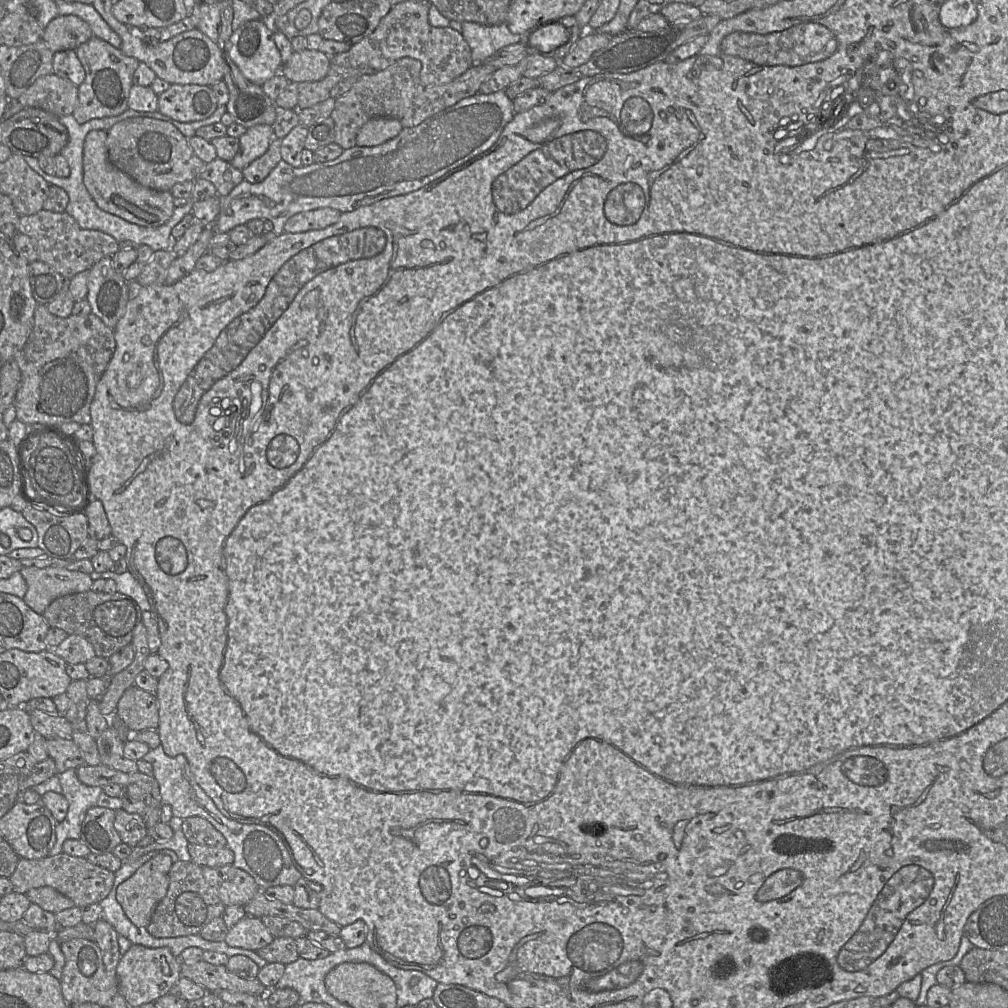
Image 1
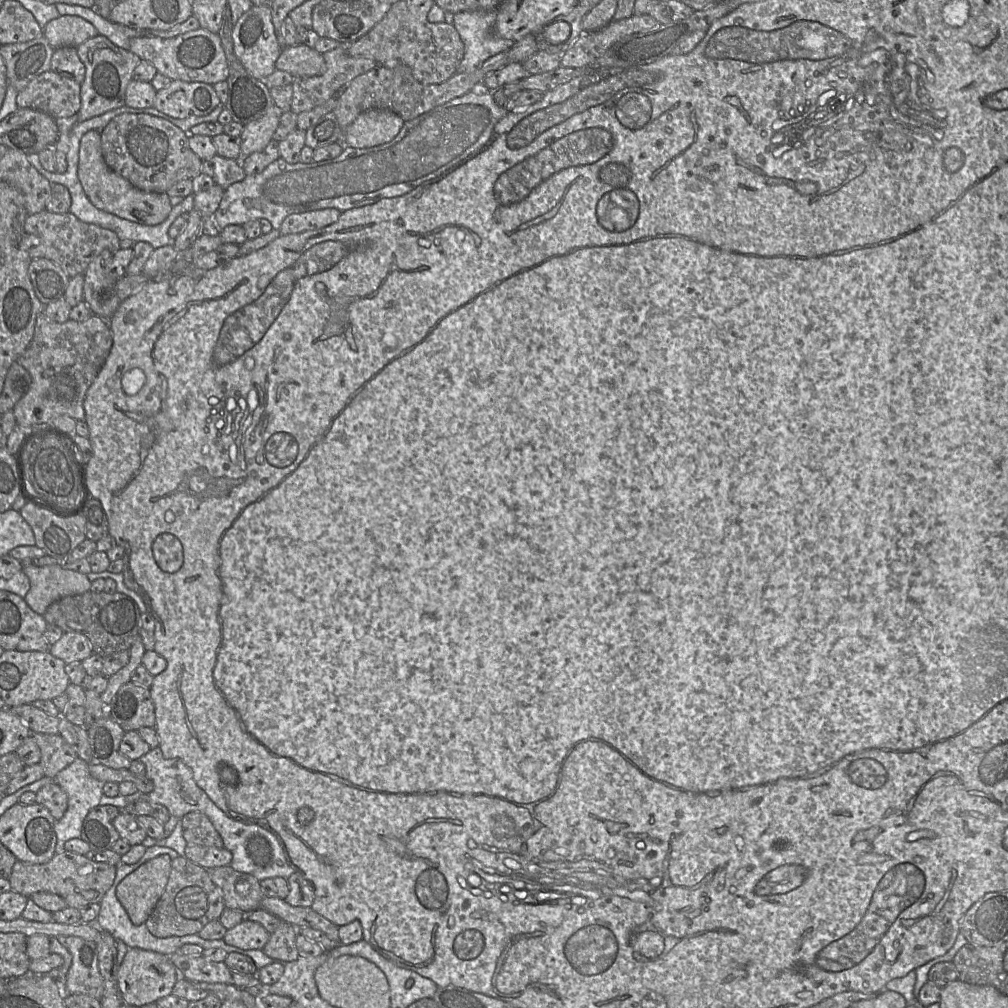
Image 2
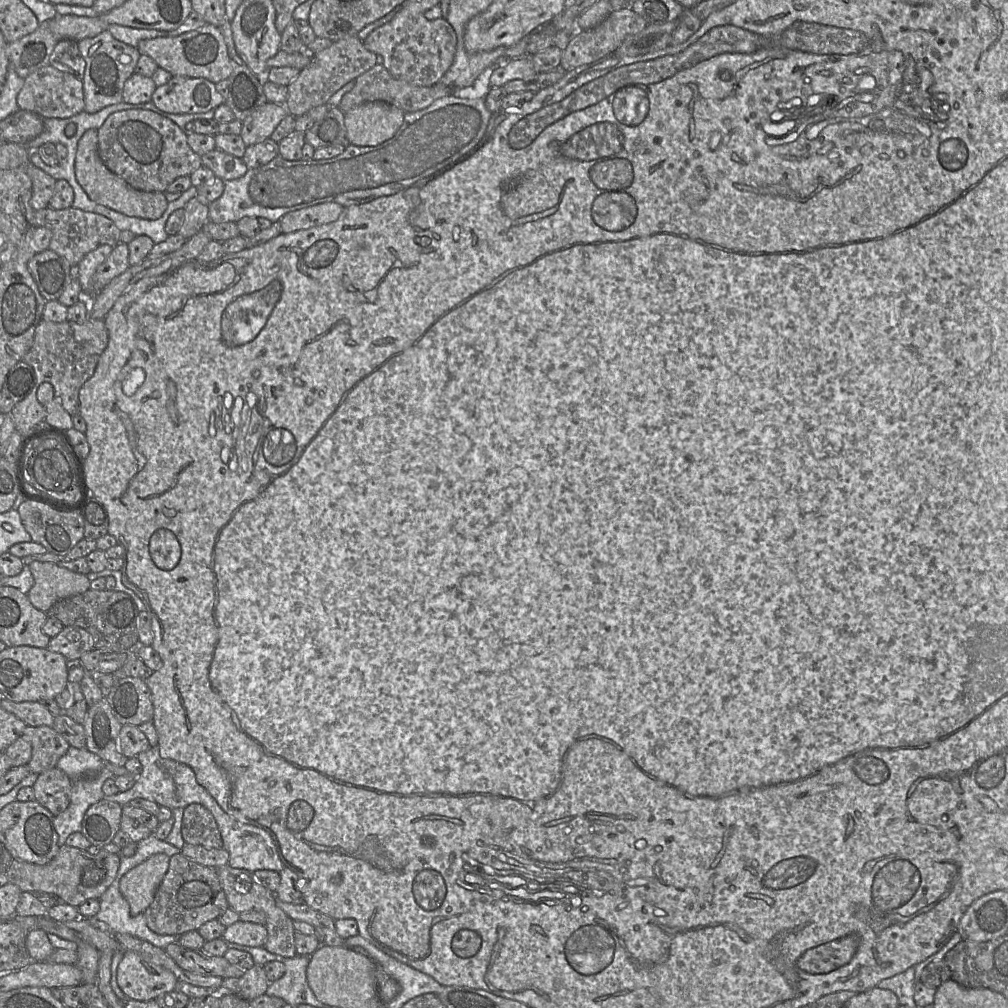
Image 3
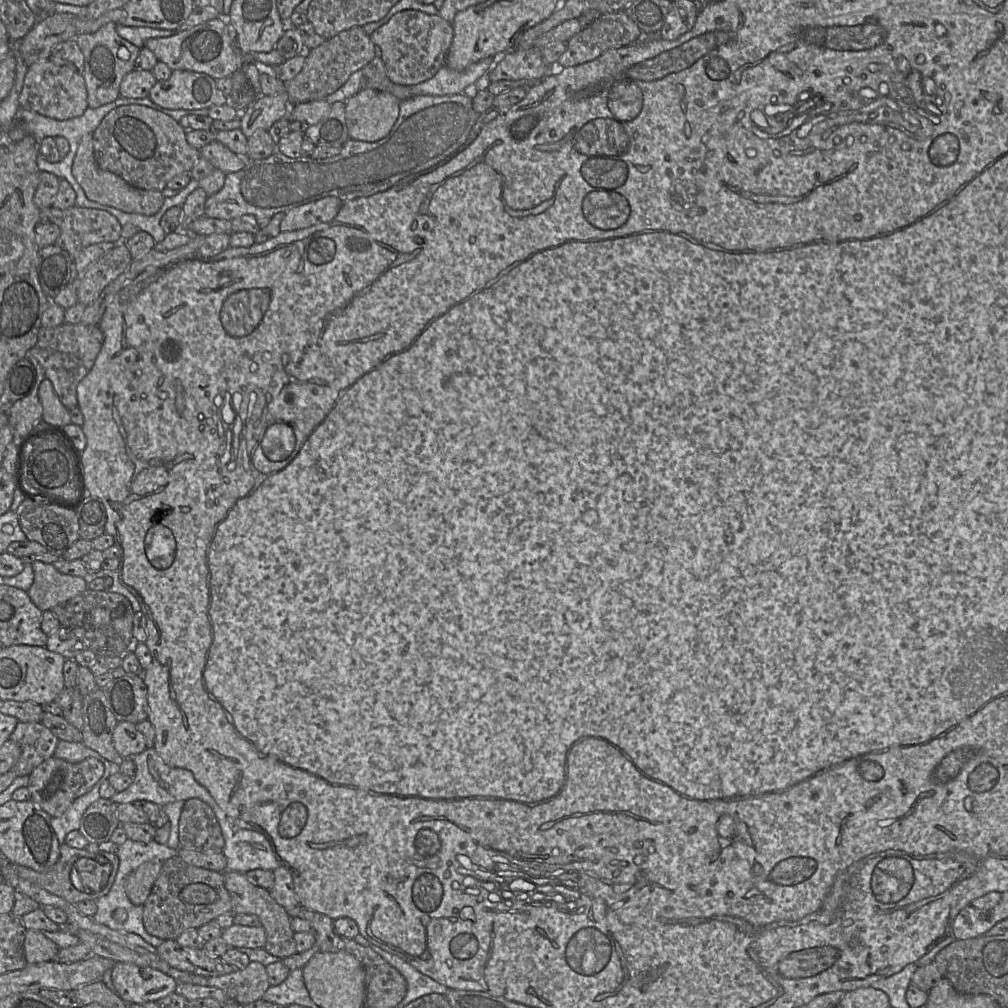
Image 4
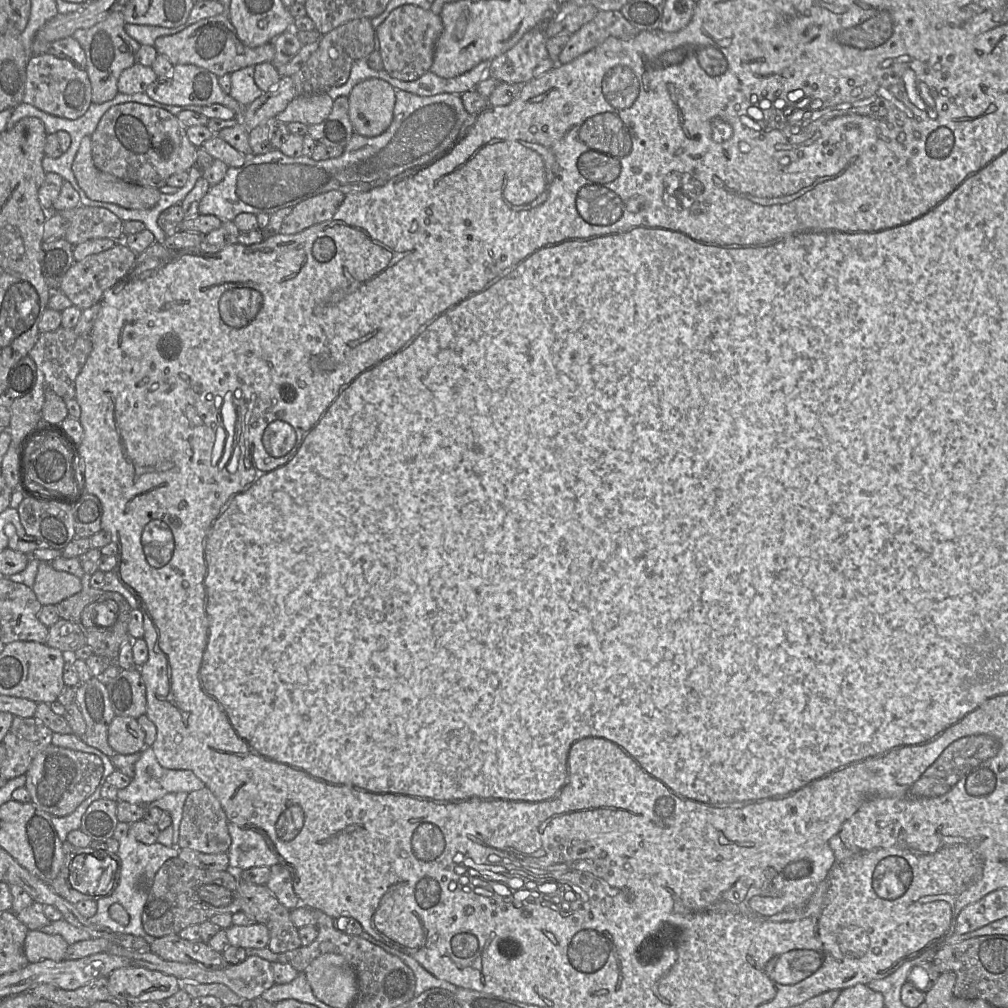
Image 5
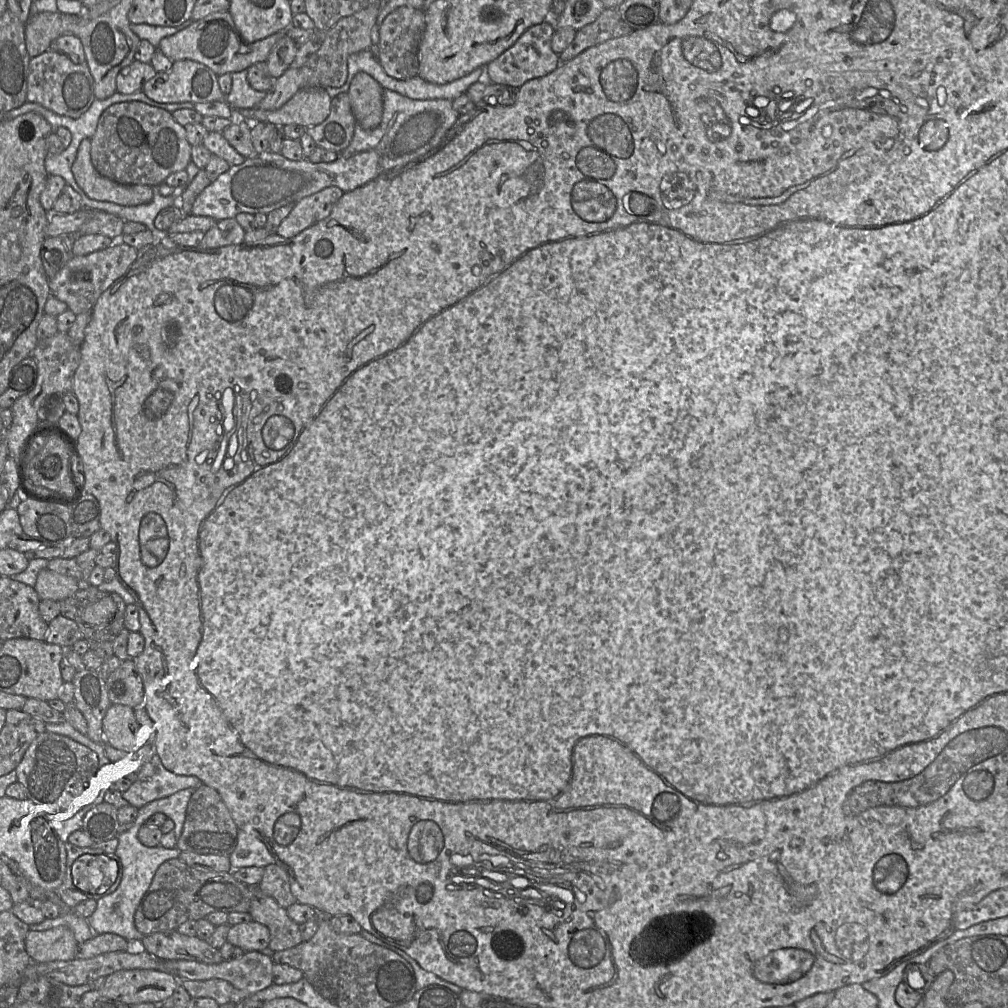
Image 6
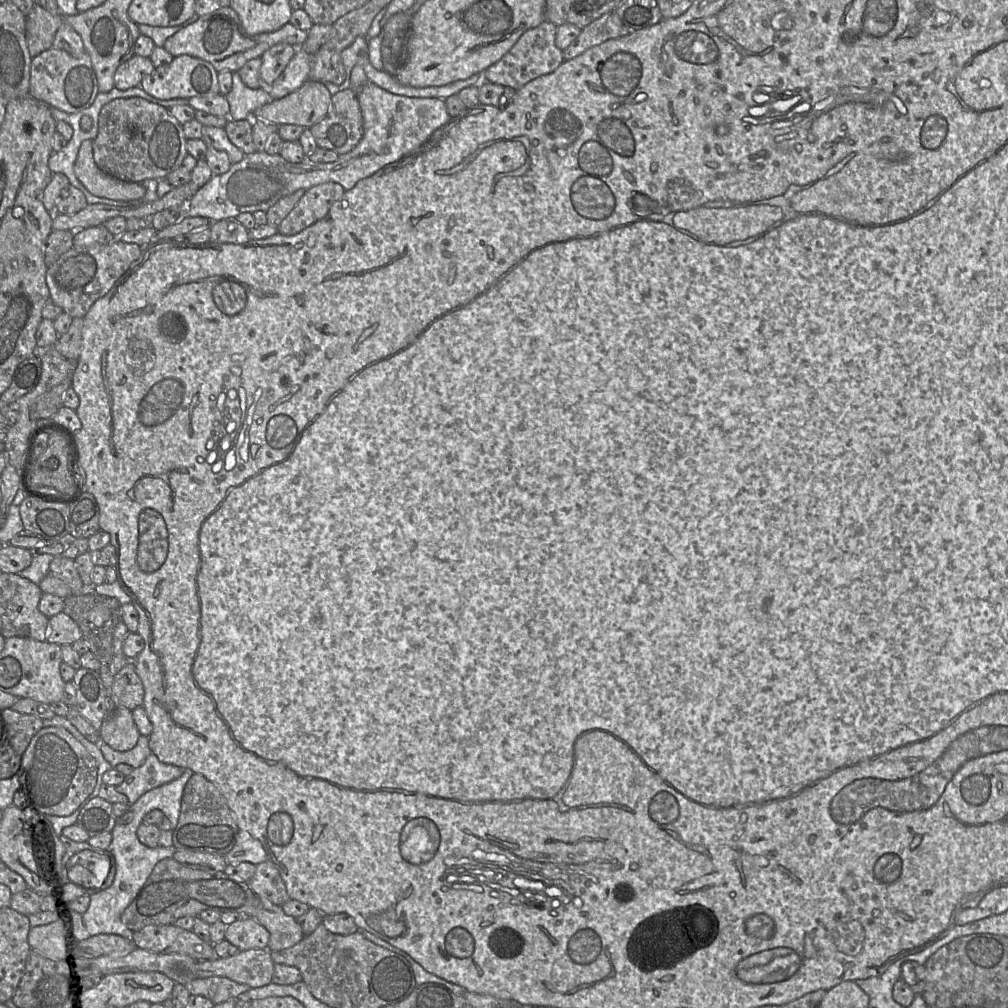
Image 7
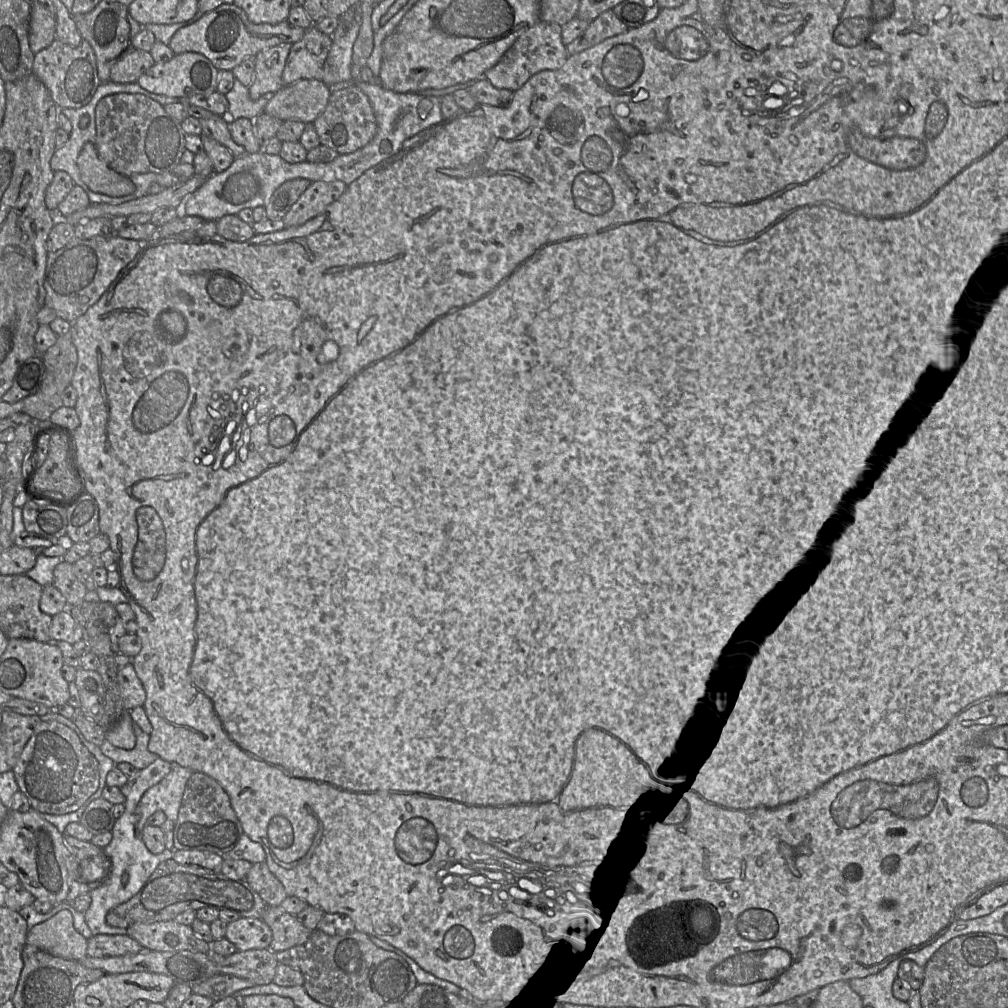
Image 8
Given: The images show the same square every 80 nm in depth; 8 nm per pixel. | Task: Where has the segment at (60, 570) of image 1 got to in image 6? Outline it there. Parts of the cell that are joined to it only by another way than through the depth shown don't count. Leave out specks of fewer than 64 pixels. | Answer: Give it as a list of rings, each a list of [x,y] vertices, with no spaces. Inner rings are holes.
[[[47,567],[38,573],[34,589],[40,600],[61,602],[73,596],[84,582],[53,572]]]

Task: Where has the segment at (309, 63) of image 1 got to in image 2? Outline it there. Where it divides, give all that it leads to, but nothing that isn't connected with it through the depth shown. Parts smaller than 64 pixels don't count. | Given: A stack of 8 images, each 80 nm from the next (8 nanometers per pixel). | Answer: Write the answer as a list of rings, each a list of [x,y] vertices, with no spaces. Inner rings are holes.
[[[321,38],[314,48],[301,43],[286,47],[275,62],[275,68],[290,73],[294,77],[310,77],[322,74],[325,69],[323,53],[337,48],[341,43]]]

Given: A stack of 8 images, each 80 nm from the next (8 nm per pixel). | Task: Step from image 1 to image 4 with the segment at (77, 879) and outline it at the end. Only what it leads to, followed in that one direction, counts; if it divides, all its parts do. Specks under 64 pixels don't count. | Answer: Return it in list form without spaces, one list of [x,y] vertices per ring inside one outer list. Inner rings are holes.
[[[65,842],[59,847],[59,858],[56,863],[45,872],[38,872],[31,868],[13,864],[15,873],[22,879],[25,879],[32,884],[35,884],[48,892],[57,895],[71,904],[77,904],[84,900],[96,901],[101,896],[106,895],[114,881],[118,872],[119,859],[116,853],[103,851],[101,855],[97,856],[88,852],[86,848],[77,849],[68,846]],[[82,858],[91,858],[98,861],[100,864],[109,862],[112,865],[111,874],[109,876],[107,885],[103,890],[94,893],[84,893],[78,890],[71,882],[70,872],[74,863]]]

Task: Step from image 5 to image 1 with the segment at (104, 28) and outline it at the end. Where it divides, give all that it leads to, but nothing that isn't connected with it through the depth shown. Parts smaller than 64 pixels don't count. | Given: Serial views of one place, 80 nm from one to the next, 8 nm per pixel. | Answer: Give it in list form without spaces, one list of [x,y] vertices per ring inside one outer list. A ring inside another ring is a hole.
[[[94,36],[75,51],[85,70],[85,79],[78,86],[77,104],[72,113],[75,120],[83,124],[96,118],[117,116],[129,109],[128,97],[133,85],[132,77],[140,62]]]

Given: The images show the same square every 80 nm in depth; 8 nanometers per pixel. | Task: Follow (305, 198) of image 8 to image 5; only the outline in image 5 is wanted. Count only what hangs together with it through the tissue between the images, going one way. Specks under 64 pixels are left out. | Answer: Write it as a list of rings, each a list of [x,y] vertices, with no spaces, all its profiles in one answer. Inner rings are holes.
[[[331,190],[300,202],[284,218],[280,233],[296,234],[312,225],[330,220],[344,197],[341,191]]]

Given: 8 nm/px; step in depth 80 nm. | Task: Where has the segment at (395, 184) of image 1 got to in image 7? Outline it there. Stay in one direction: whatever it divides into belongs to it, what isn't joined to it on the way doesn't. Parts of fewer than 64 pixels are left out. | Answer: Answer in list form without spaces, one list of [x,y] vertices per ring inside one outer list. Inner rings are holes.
[[[367,82],[356,93],[362,111],[364,133],[351,151],[328,163],[312,162],[307,158],[293,163],[285,160],[280,154],[270,155],[265,151],[244,155],[242,160],[233,163],[227,172],[213,175],[190,197],[185,206],[185,215],[206,217],[215,222],[237,217],[244,212],[261,210],[266,213],[281,198],[299,189],[306,191],[326,182],[339,183],[345,190],[349,190],[358,181],[409,155],[451,119],[445,99],[397,95],[372,82]]]

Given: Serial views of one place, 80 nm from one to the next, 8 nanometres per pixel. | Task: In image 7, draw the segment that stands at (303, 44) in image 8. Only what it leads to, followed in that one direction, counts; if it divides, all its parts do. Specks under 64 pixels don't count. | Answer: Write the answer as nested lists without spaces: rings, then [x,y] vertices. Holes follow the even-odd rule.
[[[302,47],[296,48],[296,52],[289,61],[280,76],[268,87],[273,100],[280,99],[300,88],[309,80],[311,61],[314,55],[309,55]]]

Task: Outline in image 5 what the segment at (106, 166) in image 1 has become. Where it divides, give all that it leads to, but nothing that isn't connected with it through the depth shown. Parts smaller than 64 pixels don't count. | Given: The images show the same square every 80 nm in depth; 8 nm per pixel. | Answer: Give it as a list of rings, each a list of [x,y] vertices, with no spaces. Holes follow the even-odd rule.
[[[85,136],[81,140],[80,147],[72,163],[72,172],[79,187],[89,199],[94,201],[113,203],[126,209],[144,210],[154,207],[160,198],[161,192],[158,188],[127,183],[97,169],[92,160],[91,139],[89,136]]]

